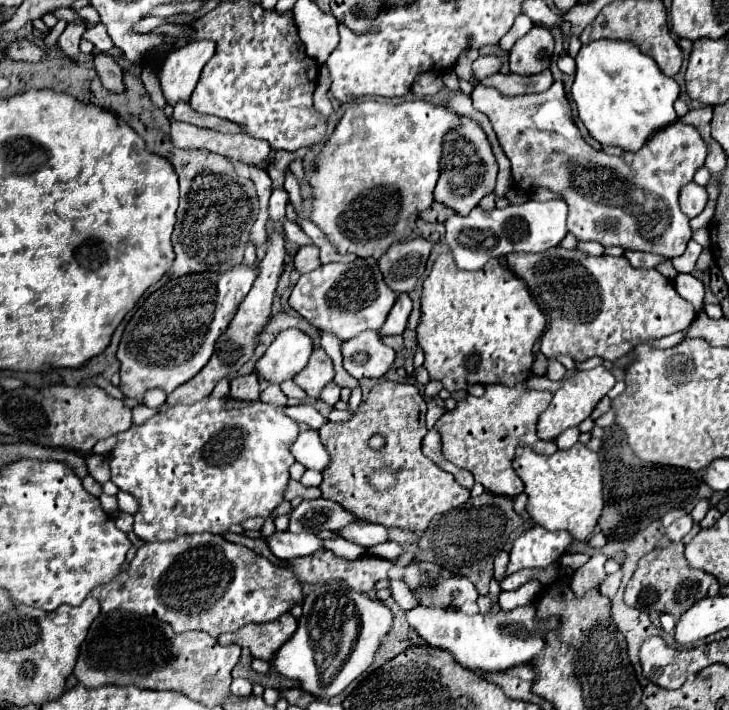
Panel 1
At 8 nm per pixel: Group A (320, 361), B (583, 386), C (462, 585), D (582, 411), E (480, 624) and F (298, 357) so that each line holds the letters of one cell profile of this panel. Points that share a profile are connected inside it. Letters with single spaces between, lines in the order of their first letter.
A
B D
C
E
F

